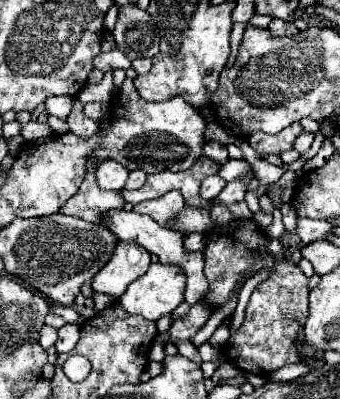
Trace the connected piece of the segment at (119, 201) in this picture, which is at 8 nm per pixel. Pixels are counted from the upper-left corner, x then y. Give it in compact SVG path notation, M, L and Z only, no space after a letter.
M94 156L88 158L86 176L84 176L84 182L82 182L78 194L72 196L64 204L64 210L60 210L60 212L68 214L68 216L78 216L78 218L86 218L92 222L100 222L100 216L104 212L124 206L124 198L120 196L120 192L108 192L98 186L98 182L96 182L98 164L100 164L100 160L96 160Z

